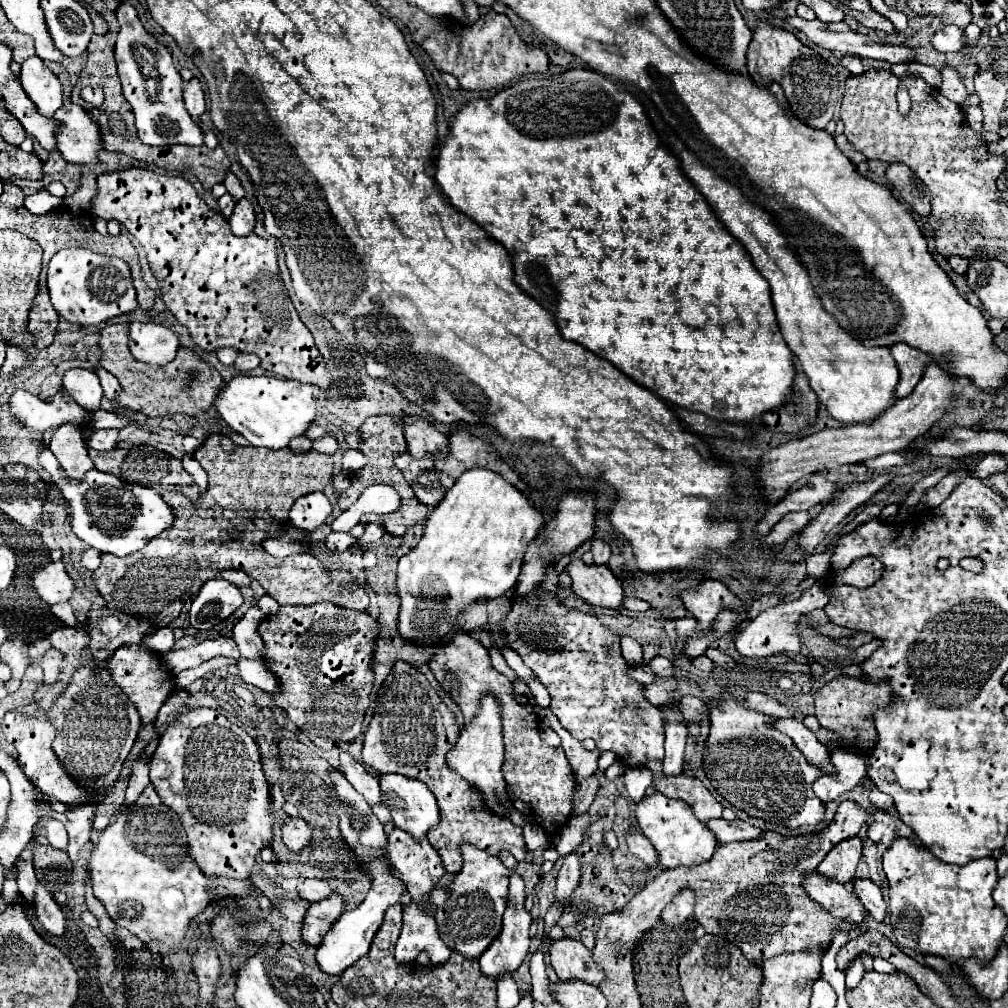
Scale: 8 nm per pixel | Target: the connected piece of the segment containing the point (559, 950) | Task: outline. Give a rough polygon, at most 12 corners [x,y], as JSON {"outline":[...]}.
{"outline":[[576,939],[552,941],[550,963],[560,981],[598,987],[604,969]]}

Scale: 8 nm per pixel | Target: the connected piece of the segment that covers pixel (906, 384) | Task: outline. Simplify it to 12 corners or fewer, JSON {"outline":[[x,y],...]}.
{"outline":[[896,343],[892,357],[900,369],[896,397],[914,391],[930,355]]}

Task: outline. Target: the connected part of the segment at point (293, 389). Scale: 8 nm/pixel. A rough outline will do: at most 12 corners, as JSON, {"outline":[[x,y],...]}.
{"outline":[[240,375],[214,401],[254,447],[284,449],[316,419],[312,385]]}

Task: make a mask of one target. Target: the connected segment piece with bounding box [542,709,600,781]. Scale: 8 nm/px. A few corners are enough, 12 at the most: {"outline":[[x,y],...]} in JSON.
{"outline":[[550,709],[542,723],[562,739],[566,757],[576,775],[584,781],[598,769],[598,749],[586,751],[578,739],[566,733]]}

